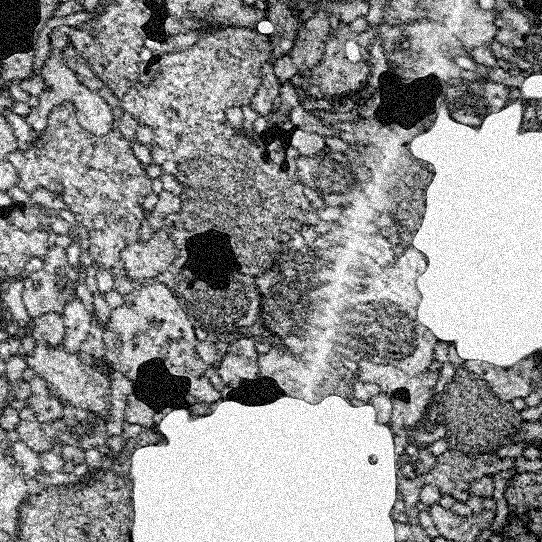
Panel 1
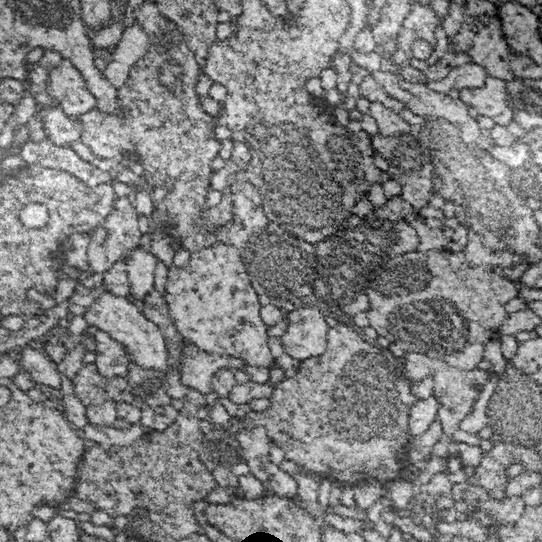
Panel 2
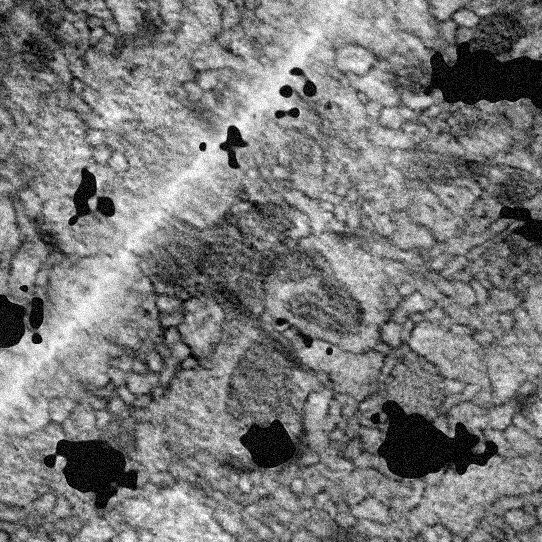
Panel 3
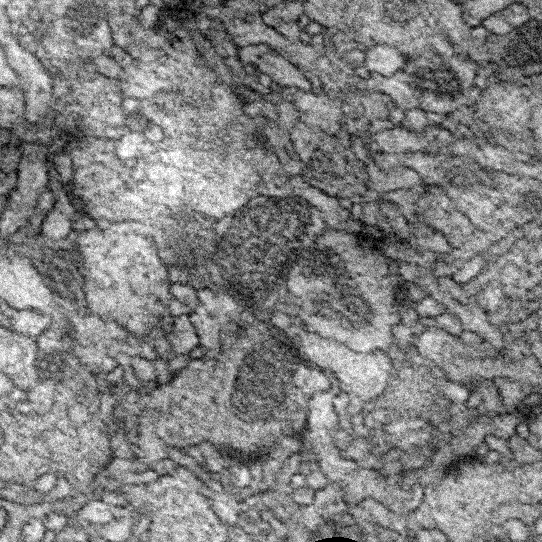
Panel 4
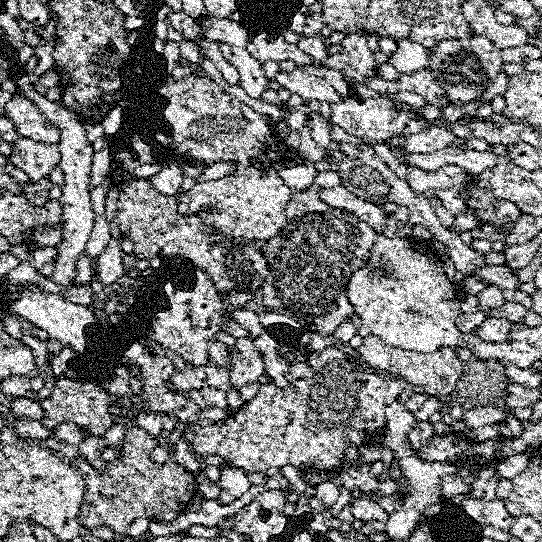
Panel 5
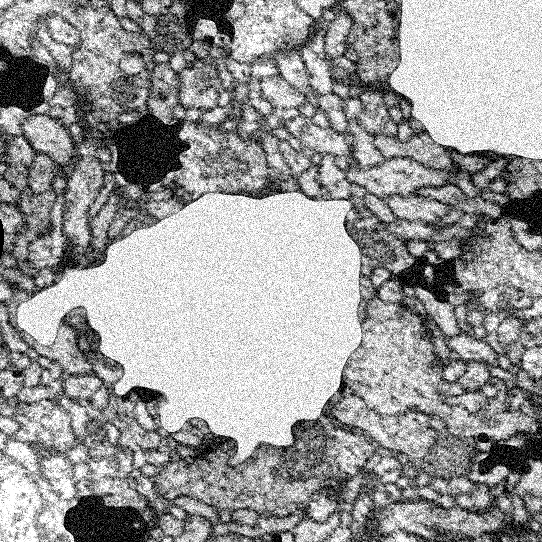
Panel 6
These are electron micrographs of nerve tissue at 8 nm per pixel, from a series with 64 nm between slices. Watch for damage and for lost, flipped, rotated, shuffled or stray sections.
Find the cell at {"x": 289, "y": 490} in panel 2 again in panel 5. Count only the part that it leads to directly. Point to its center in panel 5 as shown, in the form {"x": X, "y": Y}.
{"x": 234, "y": 483}

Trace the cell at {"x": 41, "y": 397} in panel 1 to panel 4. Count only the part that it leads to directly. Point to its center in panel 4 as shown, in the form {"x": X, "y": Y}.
{"x": 32, "y": 324}

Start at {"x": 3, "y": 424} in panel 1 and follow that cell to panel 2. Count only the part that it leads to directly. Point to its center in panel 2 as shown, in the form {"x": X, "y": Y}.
{"x": 73, "y": 361}

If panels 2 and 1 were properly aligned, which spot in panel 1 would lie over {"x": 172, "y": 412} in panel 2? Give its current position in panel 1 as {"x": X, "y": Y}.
{"x": 114, "y": 451}

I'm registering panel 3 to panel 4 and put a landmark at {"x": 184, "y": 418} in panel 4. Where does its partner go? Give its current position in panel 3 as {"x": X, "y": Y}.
{"x": 180, "y": 429}

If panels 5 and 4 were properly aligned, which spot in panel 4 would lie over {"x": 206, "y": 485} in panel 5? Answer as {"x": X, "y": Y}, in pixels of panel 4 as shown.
{"x": 122, "y": 451}

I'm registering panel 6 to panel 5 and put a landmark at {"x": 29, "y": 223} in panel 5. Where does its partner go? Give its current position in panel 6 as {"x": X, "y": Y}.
{"x": 27, "y": 238}

